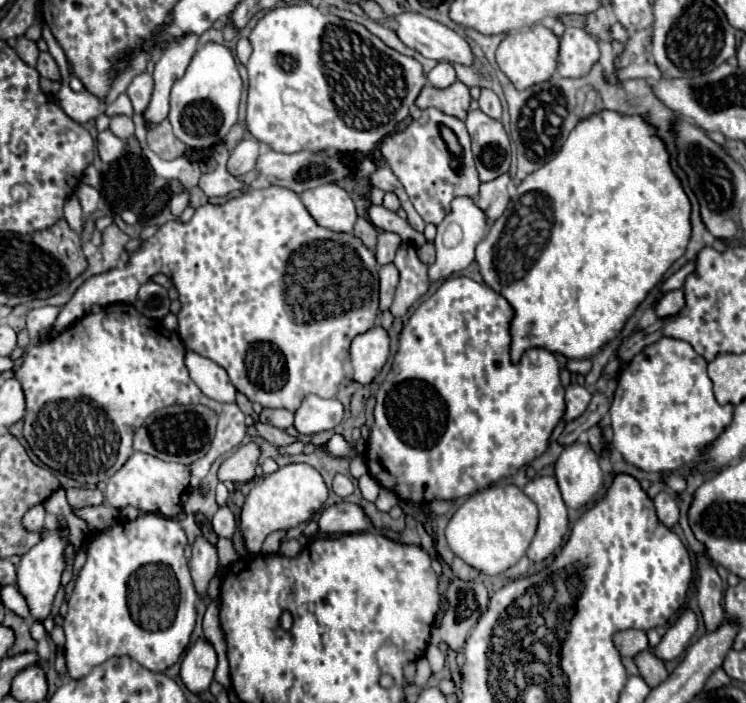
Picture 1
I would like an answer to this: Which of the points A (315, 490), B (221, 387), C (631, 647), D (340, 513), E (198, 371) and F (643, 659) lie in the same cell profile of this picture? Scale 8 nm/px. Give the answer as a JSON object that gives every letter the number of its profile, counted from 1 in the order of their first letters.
{"A":1,"B":2,"C":3,"D":4,"E":2,"F":5}

